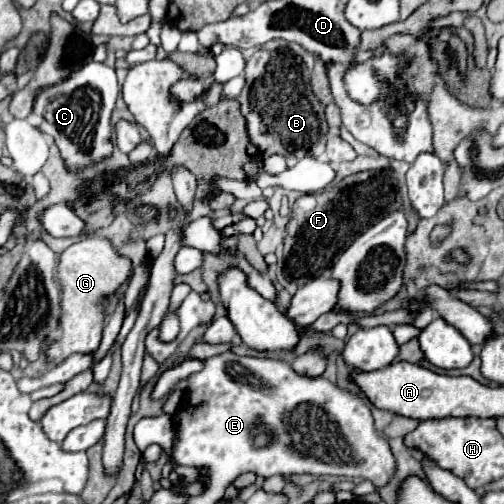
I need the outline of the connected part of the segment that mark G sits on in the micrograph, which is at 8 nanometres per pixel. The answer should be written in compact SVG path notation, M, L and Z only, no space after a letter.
M84 237L74 243L60 255L58 263L58 283L62 287L62 329L64 335L54 341L46 355L50 361L62 361L64 357L80 351L96 351L102 339L102 329L106 325L106 307L104 299L116 295L116 291L132 275L132 263L128 257L122 257L114 251L108 239L104 237Z

